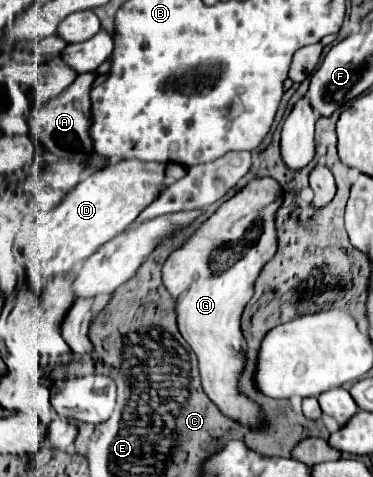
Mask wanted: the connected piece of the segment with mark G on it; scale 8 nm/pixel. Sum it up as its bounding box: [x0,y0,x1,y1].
[163,177,285,425]

